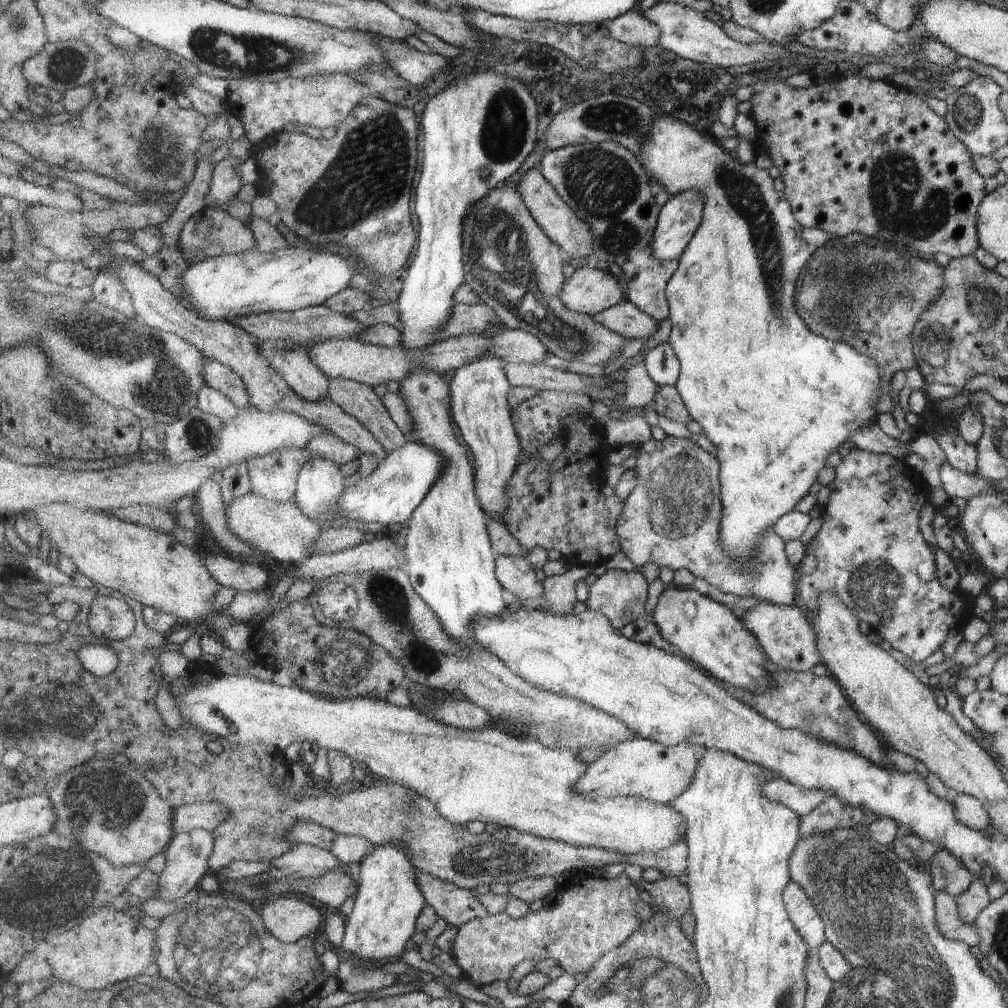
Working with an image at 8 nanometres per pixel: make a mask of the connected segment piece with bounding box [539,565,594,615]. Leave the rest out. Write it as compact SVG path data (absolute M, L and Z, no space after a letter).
M594 566L570 567L566 574L548 577L545 579L544 602L539 607L546 612L560 613L564 615L574 614L574 608L578 604L576 587L593 574Z

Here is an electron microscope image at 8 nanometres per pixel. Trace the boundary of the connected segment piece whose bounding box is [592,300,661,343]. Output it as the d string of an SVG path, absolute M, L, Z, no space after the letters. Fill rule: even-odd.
M629 300L616 304L613 308L608 308L592 318L606 328L626 336L628 341L643 340L644 343L658 334L661 325Z

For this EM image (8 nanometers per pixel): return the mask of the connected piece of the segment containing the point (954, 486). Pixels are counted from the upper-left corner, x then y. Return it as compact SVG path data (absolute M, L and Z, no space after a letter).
M947 462L942 464L940 479L942 488L949 499L968 500L968 498L978 496L978 494L992 494L992 496L999 496L1004 501L1004 498L996 492L994 481L987 480L979 475L968 476L968 474L962 474Z

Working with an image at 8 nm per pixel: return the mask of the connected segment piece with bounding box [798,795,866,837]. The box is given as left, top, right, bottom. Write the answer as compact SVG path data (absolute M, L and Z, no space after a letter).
M829 795L827 800L818 804L810 814L798 816L800 820L799 836L814 836L814 834L826 834L834 832L838 828L854 829L858 822L862 822L866 816L862 808L846 806L836 796Z

